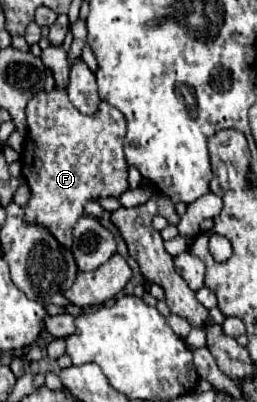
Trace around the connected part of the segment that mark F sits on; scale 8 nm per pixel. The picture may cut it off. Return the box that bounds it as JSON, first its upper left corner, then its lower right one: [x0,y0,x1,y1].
[21,88,127,248]

